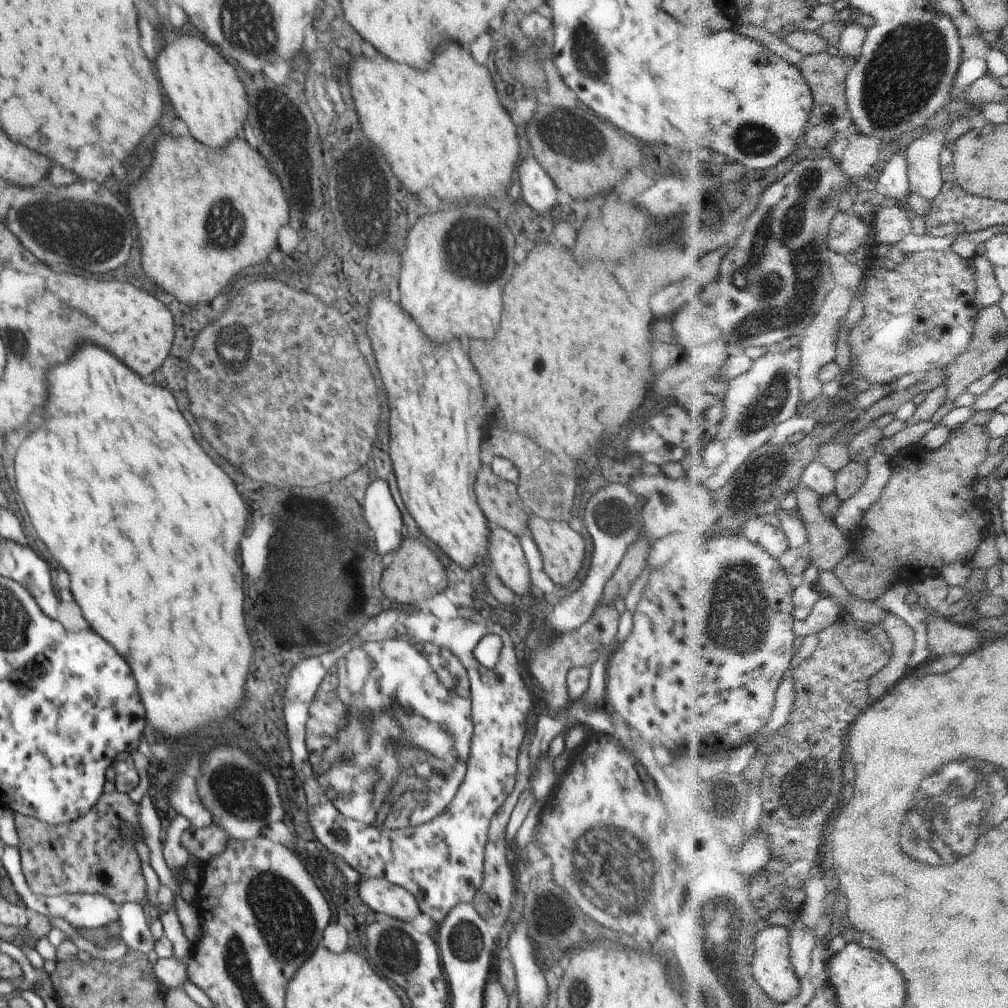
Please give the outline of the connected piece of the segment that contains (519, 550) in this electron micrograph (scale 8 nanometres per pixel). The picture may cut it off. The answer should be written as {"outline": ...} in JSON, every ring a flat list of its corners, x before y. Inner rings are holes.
{"outline":[[489,522,488,554,491,569,515,594,529,596,532,590,530,569,519,538,501,526]]}

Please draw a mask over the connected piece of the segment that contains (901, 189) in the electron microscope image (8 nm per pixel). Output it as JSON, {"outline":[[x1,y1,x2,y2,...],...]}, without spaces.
{"outline":[[899,150,894,153,884,168,878,183,875,184,878,195,896,198,914,220,916,217,911,207,911,181,908,178,908,150]]}

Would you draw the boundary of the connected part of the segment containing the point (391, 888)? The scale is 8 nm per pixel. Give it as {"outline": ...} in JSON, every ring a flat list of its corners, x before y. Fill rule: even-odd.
{"outline":[[362,877,358,884,360,898,380,916,388,916,413,923,422,913,418,901,401,886,378,877]]}

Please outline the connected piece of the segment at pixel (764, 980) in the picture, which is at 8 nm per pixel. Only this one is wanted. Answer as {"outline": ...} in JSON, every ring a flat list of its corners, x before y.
{"outline":[[768,926,758,934,756,944,756,952,754,955,753,973,757,978,758,984,778,1003,790,1002,800,994,802,982,798,974,796,966,792,964,791,949,792,933,785,926]]}

